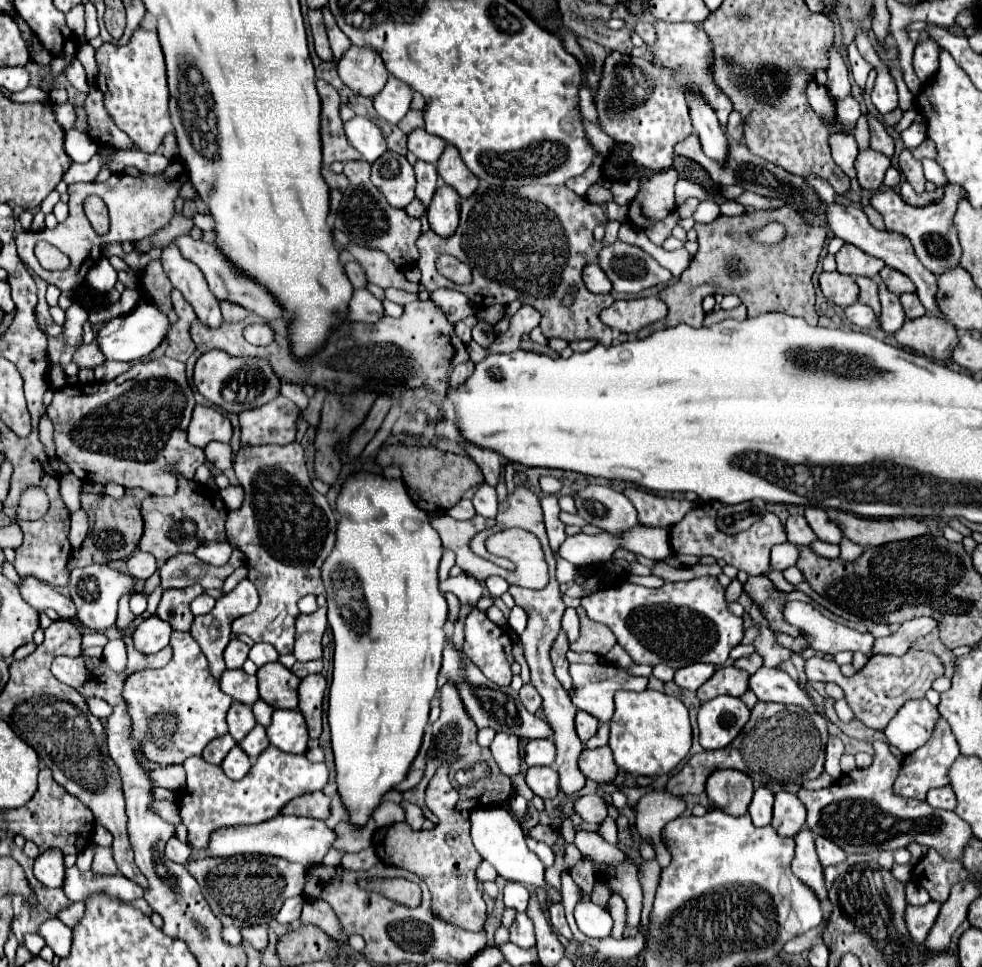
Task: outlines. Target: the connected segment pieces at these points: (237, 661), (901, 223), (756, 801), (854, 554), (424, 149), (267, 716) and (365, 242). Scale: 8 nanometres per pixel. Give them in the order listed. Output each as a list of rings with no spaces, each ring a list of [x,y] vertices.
[[[233,637],[225,649],[225,663],[227,663],[227,669],[241,669],[245,659],[249,655],[249,647],[239,641],[237,637]]]
[[[947,183],[943,199],[937,203],[931,203],[931,205],[925,205],[925,207],[913,207],[913,205],[905,203],[891,189],[877,191],[871,197],[871,205],[883,215],[889,231],[903,233],[911,241],[915,255],[923,263],[923,267],[929,269],[933,275],[941,275],[943,271],[955,269],[959,265],[959,259],[961,259],[961,245],[957,239],[957,229],[953,225],[953,215],[955,215],[959,199],[963,199],[963,197],[965,197],[965,191],[961,185]]]
[[[761,787],[753,795],[749,815],[757,827],[765,827],[771,823],[771,813],[773,813],[773,793],[767,787]]]
[[[845,537],[841,539],[841,559],[855,561],[861,553],[863,553],[863,547],[861,545],[857,545],[857,543],[853,543],[853,541],[845,539]]]
[[[417,129],[417,131],[411,131],[411,135],[407,137],[407,147],[413,155],[417,155],[417,159],[421,161],[427,161],[427,163],[435,163],[443,149],[445,149],[445,141],[437,135],[431,135],[427,133],[425,129]]]
[[[257,699],[257,703],[253,703],[251,709],[253,709],[253,713],[255,713],[257,723],[261,723],[263,727],[269,727],[269,723],[271,723],[271,715],[273,715],[273,709],[271,709],[263,699]]]
[[[363,161],[345,163],[345,175],[349,179],[349,187],[343,191],[335,227],[343,231],[353,243],[361,247],[375,247],[383,251],[399,269],[409,269],[419,259],[415,239],[421,235],[421,223],[419,219],[409,217],[403,209],[391,207],[385,201],[381,191],[377,191],[377,187],[373,187],[373,183],[369,181],[369,167],[371,165]]]

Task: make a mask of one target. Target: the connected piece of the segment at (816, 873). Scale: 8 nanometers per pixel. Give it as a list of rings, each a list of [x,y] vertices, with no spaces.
[[[809,829],[799,831],[797,837],[795,837],[795,857],[793,857],[791,869],[805,885],[809,885],[817,893],[817,897],[821,901],[827,901],[823,867],[819,863],[813,833]]]

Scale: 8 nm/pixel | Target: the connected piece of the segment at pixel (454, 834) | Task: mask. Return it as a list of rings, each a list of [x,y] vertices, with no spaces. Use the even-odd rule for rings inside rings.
[[[451,813],[449,819],[439,819],[439,825],[425,831],[413,831],[407,823],[395,823],[389,827],[381,827],[373,835],[373,849],[377,857],[395,867],[403,867],[423,877],[433,895],[433,913],[441,919],[465,927],[469,931],[483,929],[487,919],[485,901],[479,897],[475,871],[483,861],[477,849],[471,843],[469,835],[469,819],[461,813]]]

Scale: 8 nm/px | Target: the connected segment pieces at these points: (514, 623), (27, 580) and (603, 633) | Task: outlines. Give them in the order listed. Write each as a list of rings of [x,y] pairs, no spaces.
[[[515,605],[515,609],[511,609],[511,615],[509,615],[507,621],[509,621],[509,627],[511,627],[517,635],[521,635],[523,629],[525,629],[525,625],[527,625],[527,613],[525,613],[521,607]]]
[[[23,577],[23,585],[19,585],[19,591],[23,595],[23,599],[35,607],[37,611],[43,611],[43,609],[55,609],[59,619],[67,619],[71,617],[69,615],[69,597],[57,593],[51,585],[47,583],[41,583],[33,577]]]
[[[577,607],[577,615],[579,615],[579,621],[581,621],[581,635],[579,635],[577,641],[573,641],[569,645],[569,649],[571,651],[577,651],[577,653],[591,651],[591,653],[603,657],[617,643],[615,641],[615,635],[609,631],[609,627],[591,621],[585,615],[585,609],[583,607]]]

